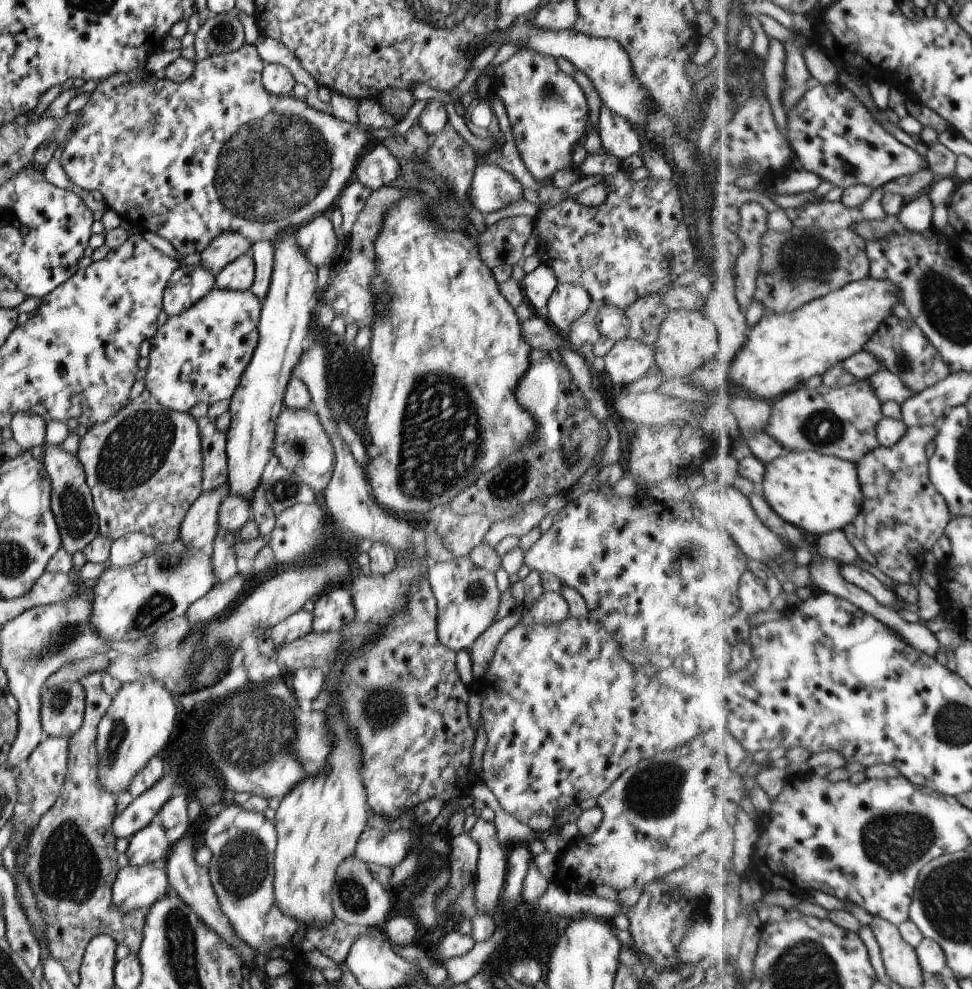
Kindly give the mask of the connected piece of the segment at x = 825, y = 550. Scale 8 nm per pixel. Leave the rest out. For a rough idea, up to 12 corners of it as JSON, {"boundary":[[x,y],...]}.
{"boundary":[[845,530],[816,538],[820,556],[841,563],[868,562]]}

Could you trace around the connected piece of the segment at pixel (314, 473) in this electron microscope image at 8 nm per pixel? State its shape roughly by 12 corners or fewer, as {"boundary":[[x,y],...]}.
{"boundary":[[284,406],[272,453],[316,494],[336,456],[311,410]]}

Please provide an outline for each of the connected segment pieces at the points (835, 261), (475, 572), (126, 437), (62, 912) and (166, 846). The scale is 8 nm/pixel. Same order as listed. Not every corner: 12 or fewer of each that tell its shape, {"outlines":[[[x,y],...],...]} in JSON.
{"outlines":[[[852,227],[770,228],[756,302],[792,314],[871,278]],[[470,558],[431,563],[437,634],[468,651],[494,622],[495,574]],[[153,397],[76,456],[99,533],[176,541],[203,492],[197,420]],[[79,680],[85,716],[23,876],[51,956],[79,971],[109,935],[138,953],[148,909],[113,904],[117,796],[99,784],[113,697]],[[156,816],[129,839],[129,865],[168,855],[172,844]]]}

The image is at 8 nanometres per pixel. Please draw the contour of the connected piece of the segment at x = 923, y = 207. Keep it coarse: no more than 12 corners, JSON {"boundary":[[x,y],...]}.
{"boundary":[[930,193],[910,201],[899,225],[922,234],[934,228]]}

